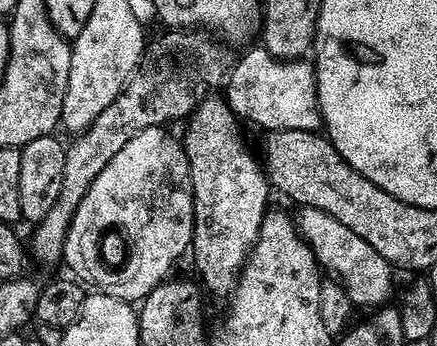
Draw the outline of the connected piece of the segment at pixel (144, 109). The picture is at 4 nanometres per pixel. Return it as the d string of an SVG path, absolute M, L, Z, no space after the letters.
M176 29L166 31L163 37L158 37L155 41L153 38L149 42L142 60L134 70L134 76L126 82L120 95L116 95L116 99L108 103L108 107L104 107L100 115L96 115L96 119L85 131L71 140L74 142L66 145L64 179L60 179L60 195L56 195L56 203L52 203L52 211L48 211L48 215L44 215L44 219L40 219L33 226L34 234L30 237L30 245L28 241L28 249L33 260L35 257L42 265L54 265L57 261L59 264L63 260L62 252L66 246L68 227L72 223L72 215L76 215L76 207L80 207L80 199L88 195L88 187L92 187L92 179L96 179L96 175L100 175L100 171L108 167L112 155L116 155L116 151L120 151L120 147L124 147L128 139L132 139L132 135L140 135L140 131L148 127L162 127L170 123L166 121L178 121L181 117L182 120L189 118L190 114L198 108L198 104L205 101L211 91L217 90L214 88L218 84L219 88L227 80L227 74L232 66L232 57L230 59L230 53L221 45L223 44L221 40L218 42L213 39L218 40L206 31Z

